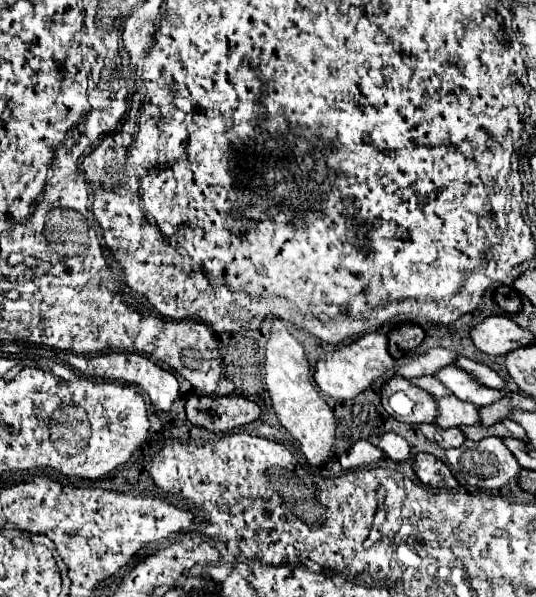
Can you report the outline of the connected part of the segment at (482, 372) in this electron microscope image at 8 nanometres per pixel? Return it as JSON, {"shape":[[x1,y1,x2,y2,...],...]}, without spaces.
{"shape":[[459,356,459,358,457,358,457,366,463,368,463,370,467,370,467,372,471,372,471,374,475,374,475,378,477,378,481,384,485,384,485,386,505,388,503,378,501,378,497,372,493,372,491,368,487,368,485,364,479,364,479,362,473,362,473,360,465,358,465,356]]}

